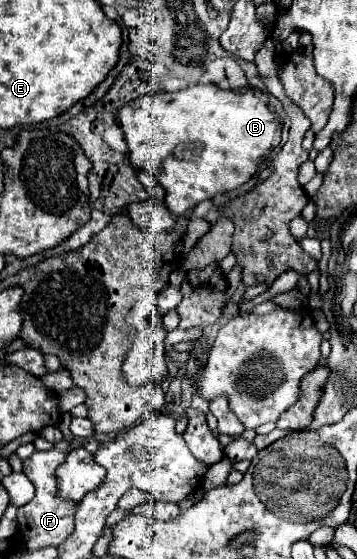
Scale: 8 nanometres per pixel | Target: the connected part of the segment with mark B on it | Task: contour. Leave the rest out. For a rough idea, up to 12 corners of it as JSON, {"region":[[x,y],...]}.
{"region":[[249,86],[125,104],[129,160],[181,216],[281,142]]}

